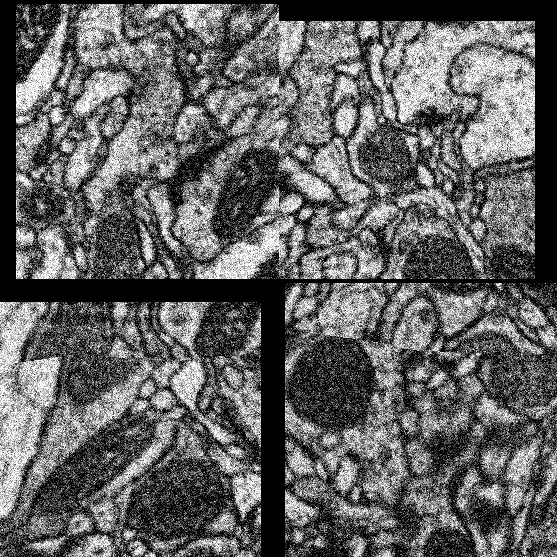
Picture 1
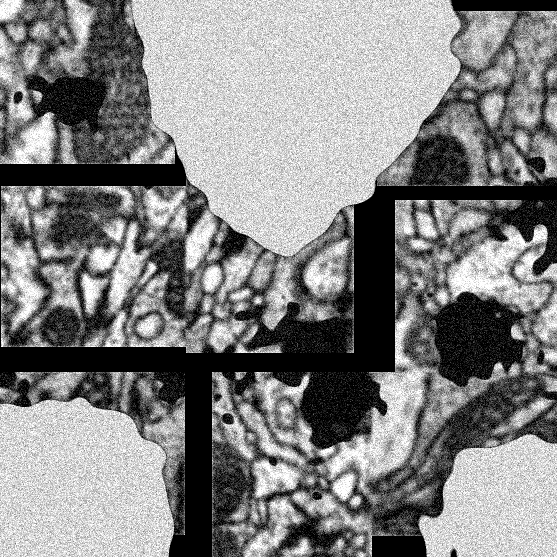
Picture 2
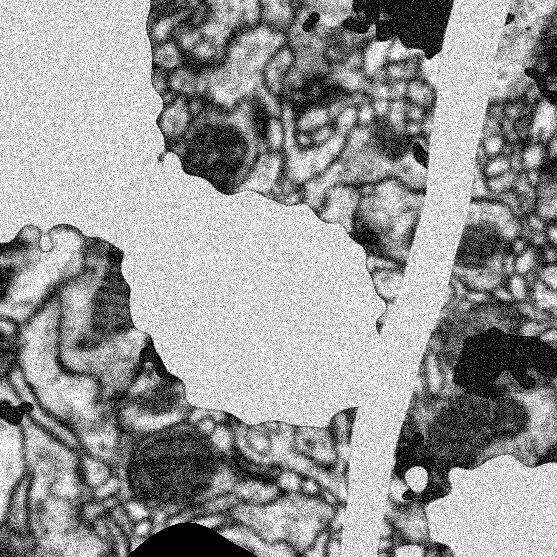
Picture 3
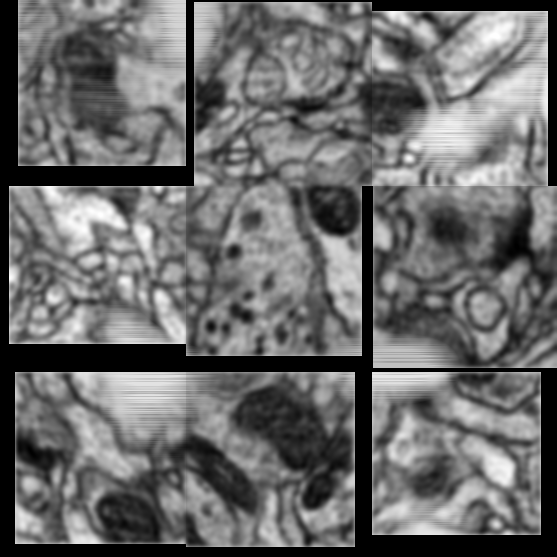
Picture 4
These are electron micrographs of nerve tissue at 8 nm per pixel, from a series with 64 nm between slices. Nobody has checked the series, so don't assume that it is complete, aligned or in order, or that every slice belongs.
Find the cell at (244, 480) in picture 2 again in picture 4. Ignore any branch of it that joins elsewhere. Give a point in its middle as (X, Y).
(377, 109)

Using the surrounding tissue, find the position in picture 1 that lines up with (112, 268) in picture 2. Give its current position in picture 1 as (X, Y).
(498, 484)

